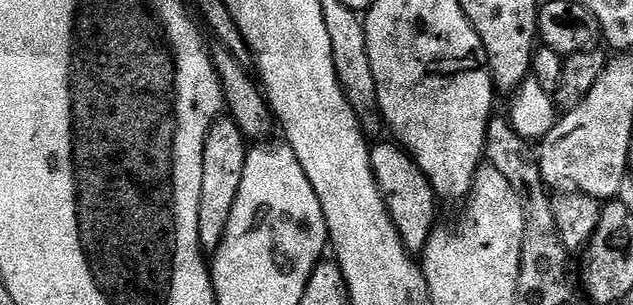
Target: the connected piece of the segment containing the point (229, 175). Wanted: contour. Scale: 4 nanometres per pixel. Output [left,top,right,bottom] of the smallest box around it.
[199,115,248,250]

